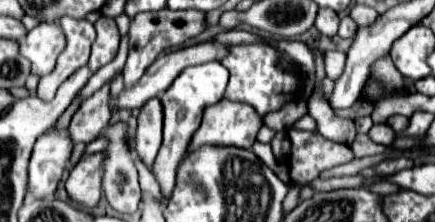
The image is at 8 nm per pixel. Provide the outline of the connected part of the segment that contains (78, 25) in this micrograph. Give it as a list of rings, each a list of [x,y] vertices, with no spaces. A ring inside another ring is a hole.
[[[61,17],[59,25],[61,25],[61,29],[65,33],[67,45],[65,45],[63,53],[57,59],[55,71],[49,73],[49,77],[39,81],[37,95],[41,99],[45,99],[45,101],[53,97],[57,87],[67,77],[71,77],[79,67],[87,65],[89,53],[91,53],[91,43],[93,43],[93,37],[95,37],[93,23],[89,23],[87,19],[79,21],[79,19],[71,19],[71,17]]]

